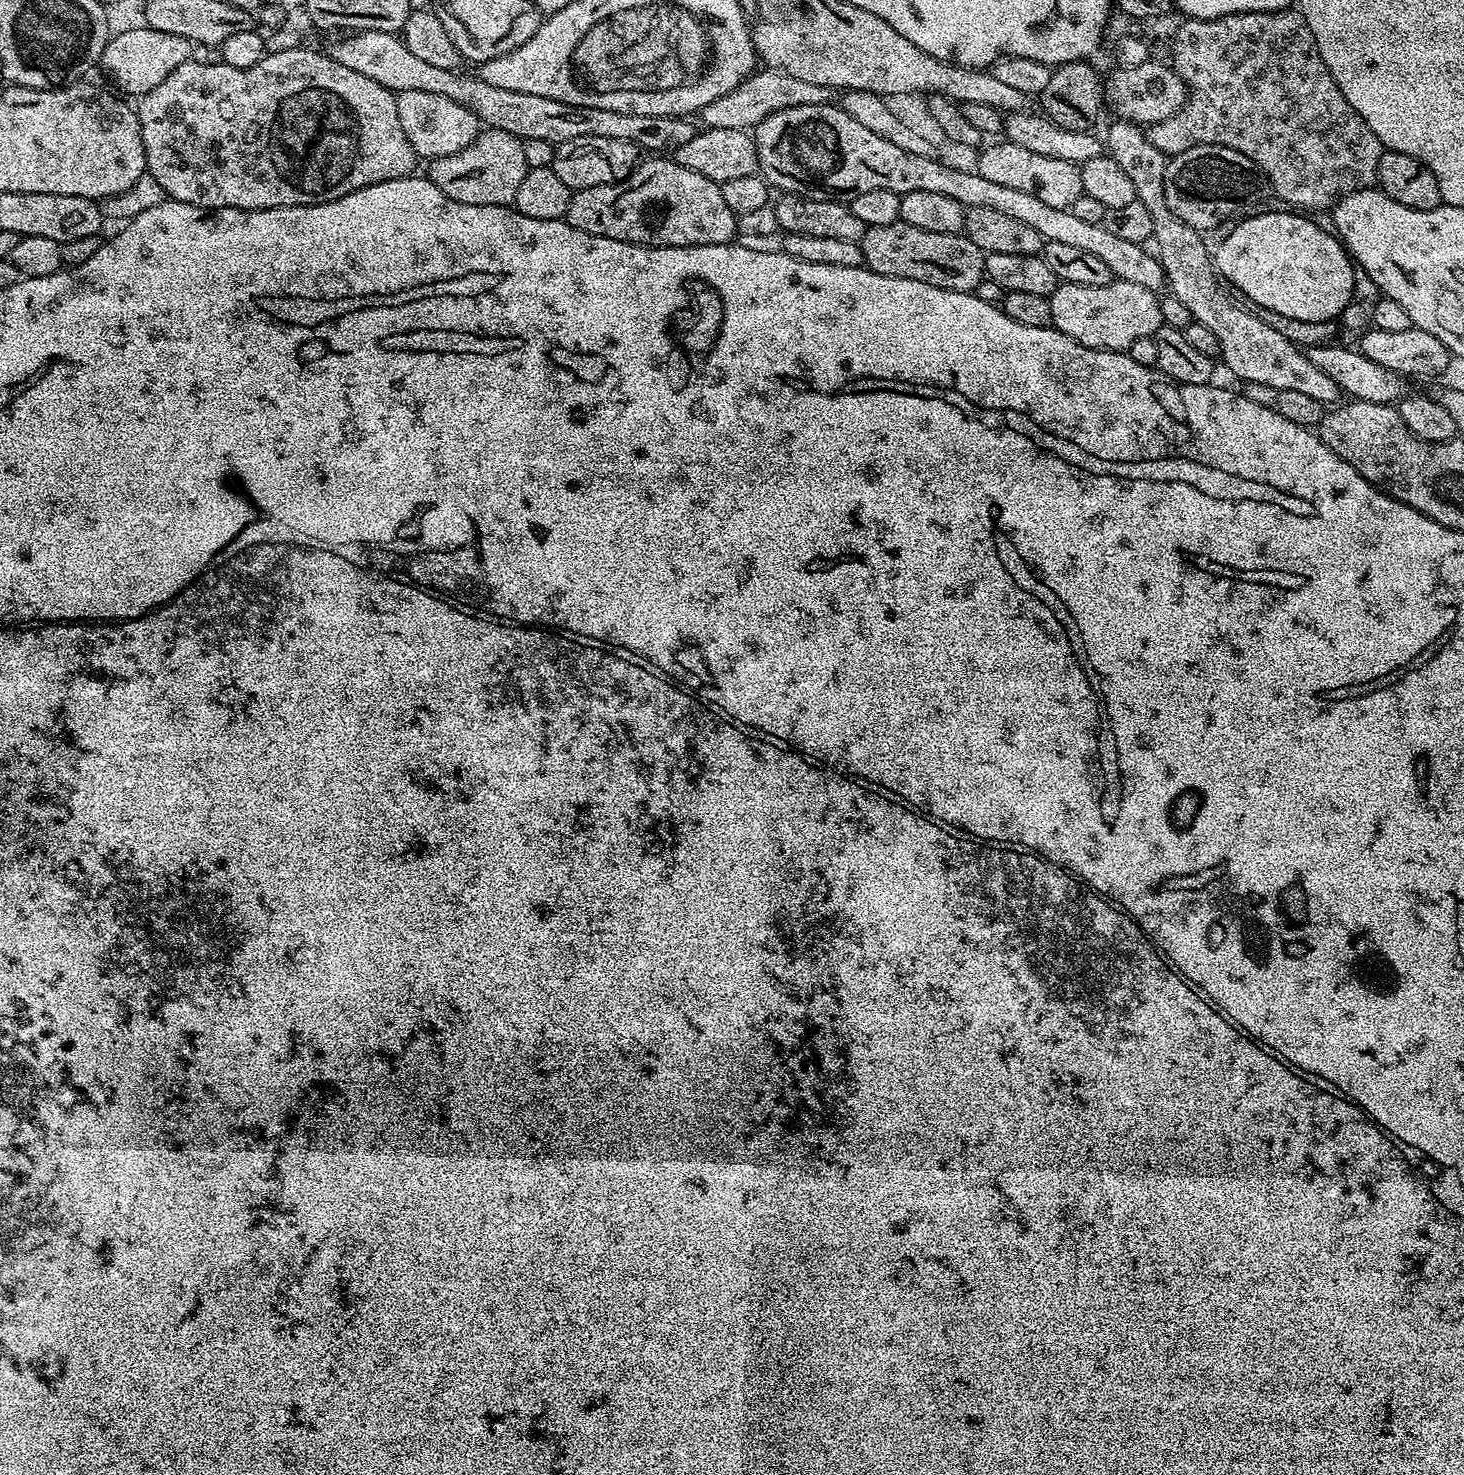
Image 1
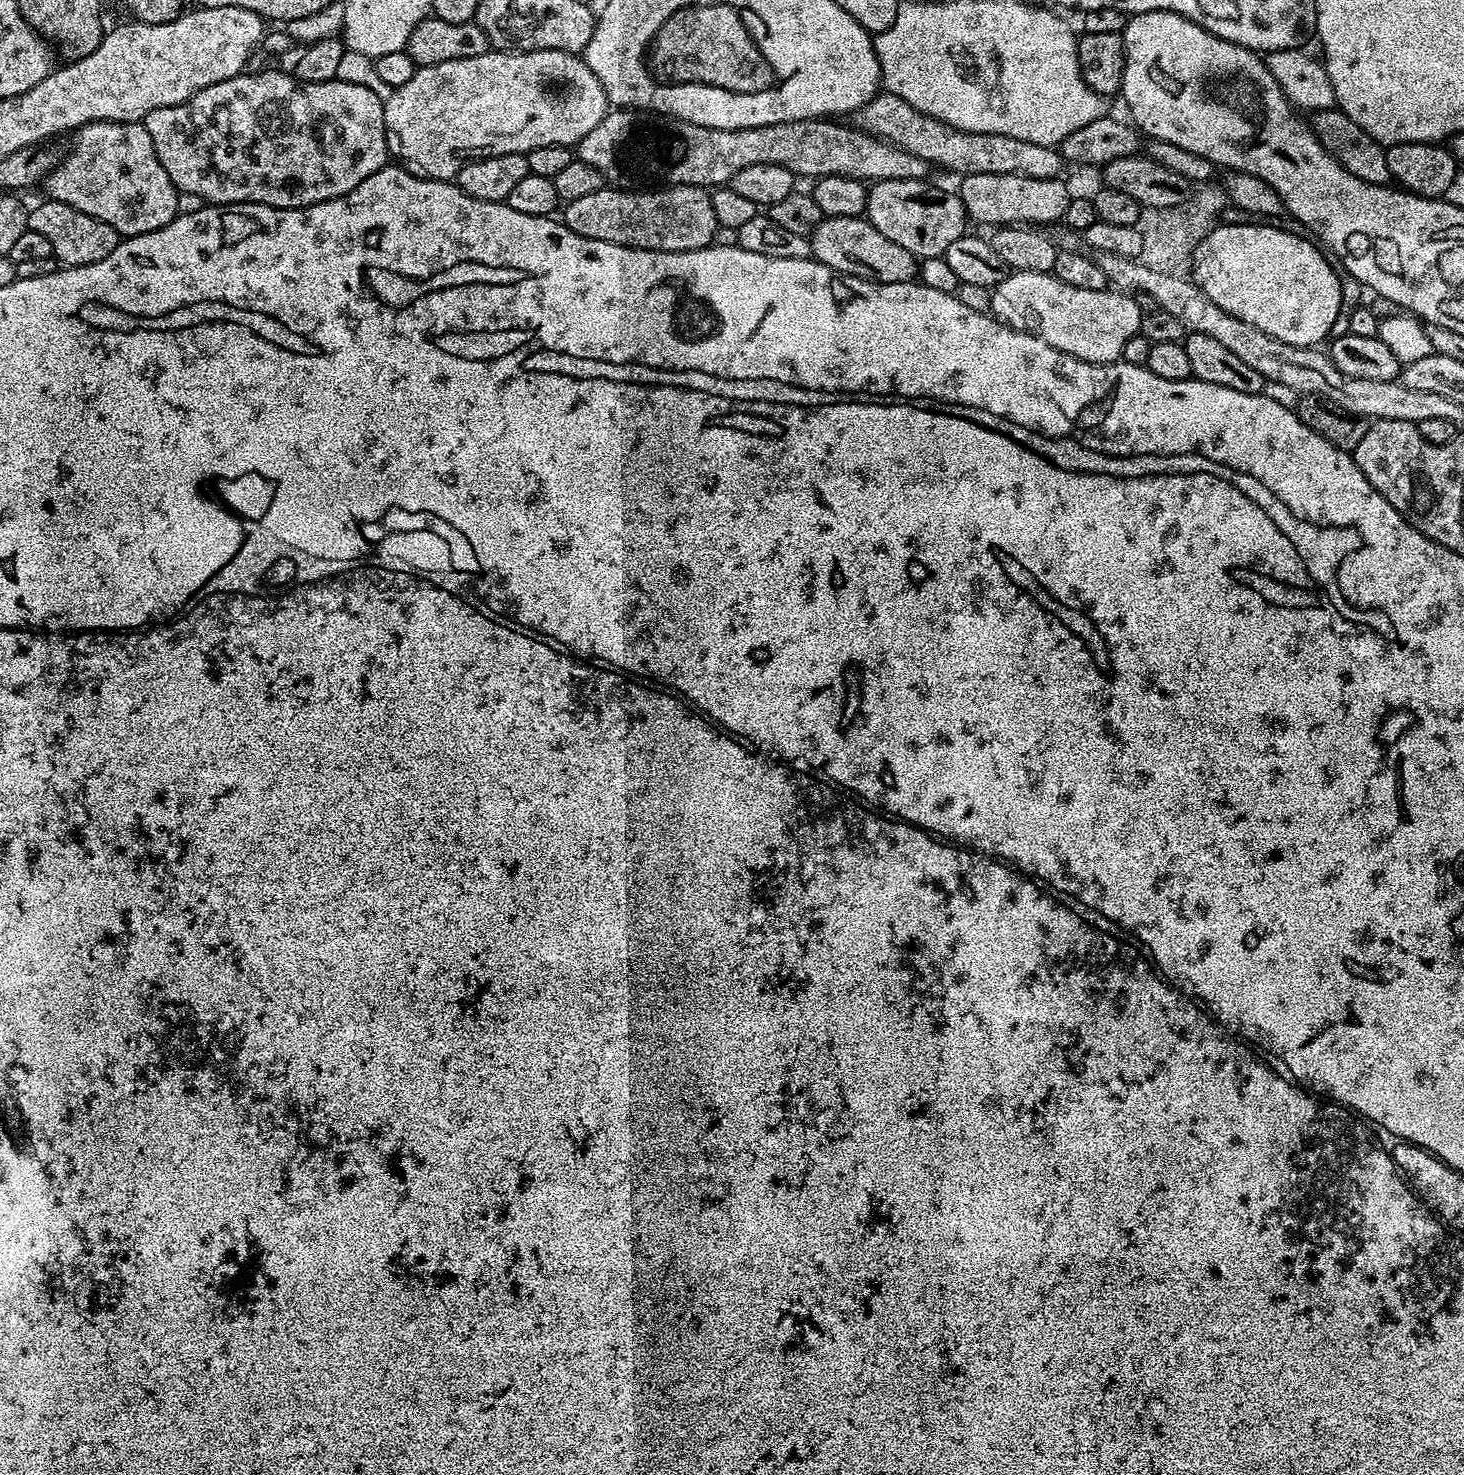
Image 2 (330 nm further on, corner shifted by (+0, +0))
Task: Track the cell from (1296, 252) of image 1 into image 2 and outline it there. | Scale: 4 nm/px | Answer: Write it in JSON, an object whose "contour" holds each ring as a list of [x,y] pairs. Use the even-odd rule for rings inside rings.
{"contour":[[[1221,223],[1201,238],[1192,255],[1190,276],[1204,291],[1206,298],[1210,298],[1214,306],[1222,306],[1226,314],[1234,314],[1234,318],[1242,318],[1242,322],[1258,326],[1262,334],[1270,334],[1270,338],[1278,338],[1278,342],[1311,348],[1319,345],[1319,340],[1329,339],[1331,327],[1339,315],[1342,290],[1338,271],[1332,268],[1331,263],[1333,261],[1311,239],[1303,236],[1295,236],[1270,225]]]}

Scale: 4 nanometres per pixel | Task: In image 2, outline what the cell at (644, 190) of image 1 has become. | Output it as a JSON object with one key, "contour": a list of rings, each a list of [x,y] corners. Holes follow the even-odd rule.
{"contour":[[[689,184],[656,186],[651,190],[605,186],[594,190],[594,194],[567,201],[563,208],[562,223],[574,230],[574,234],[651,252],[689,252],[707,248],[718,227],[712,192]]]}

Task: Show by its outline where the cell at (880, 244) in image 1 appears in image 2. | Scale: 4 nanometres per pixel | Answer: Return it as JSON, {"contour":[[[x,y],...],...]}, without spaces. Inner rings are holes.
{"contour":[[[827,217],[813,230],[810,239],[812,256],[841,276],[863,274],[878,284],[910,284],[917,279],[918,258],[910,254],[910,250],[898,246],[898,242],[890,242],[886,234],[878,234],[867,218]]]}

